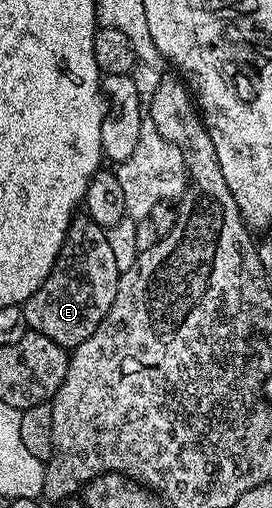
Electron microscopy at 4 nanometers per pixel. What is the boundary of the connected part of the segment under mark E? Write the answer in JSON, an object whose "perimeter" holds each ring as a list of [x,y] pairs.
{"perimeter":[[[73,217],[54,268],[38,292],[34,292],[22,303],[28,329],[52,338],[54,344],[65,348],[82,344],[82,340],[96,331],[106,312],[110,312],[118,292],[121,273],[118,264],[114,264],[114,251],[110,248],[107,229],[99,226],[93,218]]]}

